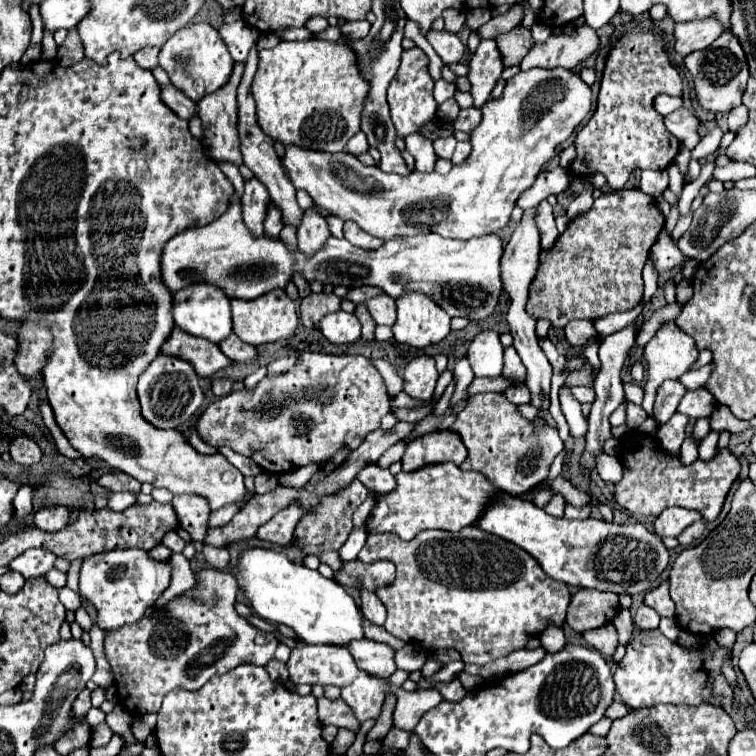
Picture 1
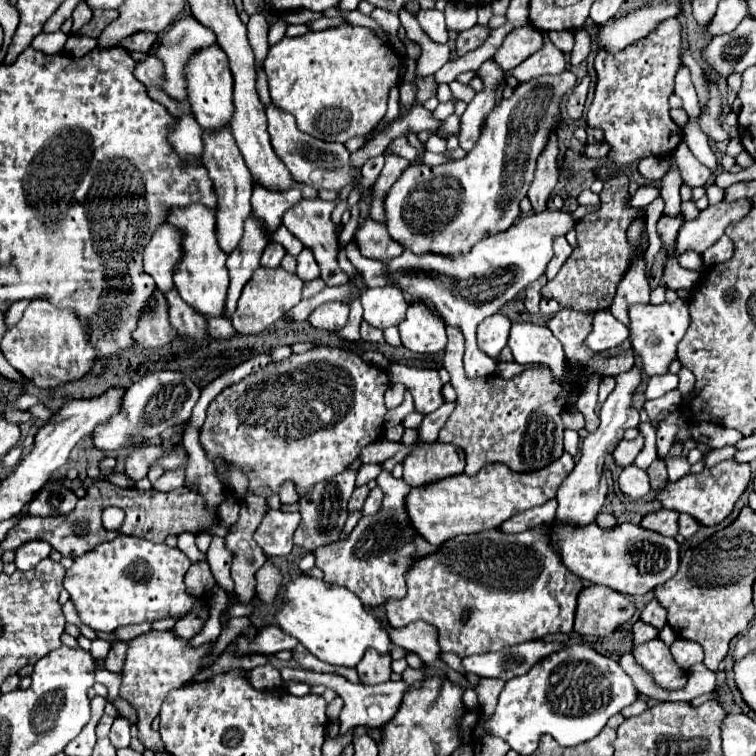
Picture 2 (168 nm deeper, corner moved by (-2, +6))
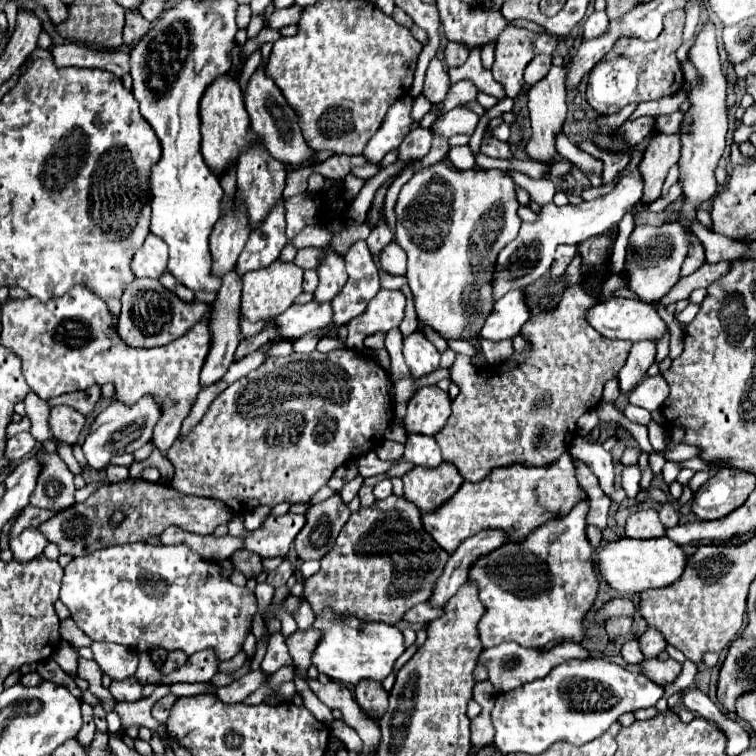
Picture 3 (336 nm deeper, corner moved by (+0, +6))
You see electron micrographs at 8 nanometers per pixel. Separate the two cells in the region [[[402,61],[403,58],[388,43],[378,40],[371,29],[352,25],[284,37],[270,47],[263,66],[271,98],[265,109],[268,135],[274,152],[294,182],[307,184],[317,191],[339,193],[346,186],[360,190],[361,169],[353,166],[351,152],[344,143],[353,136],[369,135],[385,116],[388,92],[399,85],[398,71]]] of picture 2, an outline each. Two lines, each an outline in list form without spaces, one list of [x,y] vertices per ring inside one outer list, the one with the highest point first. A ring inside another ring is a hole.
[[[352,25],[312,31],[298,37],[284,37],[270,47],[265,71],[271,103],[296,119],[298,129],[325,142],[344,144],[353,136],[367,136],[386,114],[391,87],[399,85],[398,71],[403,58],[385,41],[378,40],[371,29]]]
[[[270,103],[265,109],[267,117],[267,129],[271,146],[277,154],[283,166],[290,172],[290,177],[297,184],[307,184],[314,190],[332,190],[341,192],[346,186],[352,186],[353,190],[360,190],[362,184],[362,172],[360,167],[353,166],[351,152],[344,144],[339,142],[325,142],[310,137],[310,134],[298,129],[296,119],[289,112],[283,112]]]

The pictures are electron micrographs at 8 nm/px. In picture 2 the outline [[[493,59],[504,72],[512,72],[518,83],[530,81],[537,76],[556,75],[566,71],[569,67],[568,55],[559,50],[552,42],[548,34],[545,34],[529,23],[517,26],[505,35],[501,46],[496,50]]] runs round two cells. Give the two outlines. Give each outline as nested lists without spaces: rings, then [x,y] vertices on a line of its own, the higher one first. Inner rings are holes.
[[[529,23],[517,26],[505,35],[493,59],[504,72],[511,72],[526,58],[541,49],[543,32]]]
[[[543,33],[543,44],[541,49],[534,52],[519,66],[516,66],[511,72],[518,83],[530,81],[537,76],[556,75],[566,71],[569,67],[568,55],[559,50],[552,42],[548,34]]]

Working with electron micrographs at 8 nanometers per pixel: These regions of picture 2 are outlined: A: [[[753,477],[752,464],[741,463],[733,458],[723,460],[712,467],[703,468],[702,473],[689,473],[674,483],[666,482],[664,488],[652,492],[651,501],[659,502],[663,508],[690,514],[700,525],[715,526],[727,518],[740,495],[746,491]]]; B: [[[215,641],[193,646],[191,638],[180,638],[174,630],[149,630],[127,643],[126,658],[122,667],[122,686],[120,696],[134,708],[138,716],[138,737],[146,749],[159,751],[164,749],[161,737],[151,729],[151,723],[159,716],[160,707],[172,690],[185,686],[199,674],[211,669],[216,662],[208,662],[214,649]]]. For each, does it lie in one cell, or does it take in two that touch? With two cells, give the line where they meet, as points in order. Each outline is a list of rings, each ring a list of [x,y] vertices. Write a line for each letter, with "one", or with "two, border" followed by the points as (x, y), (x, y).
A: one
B: one

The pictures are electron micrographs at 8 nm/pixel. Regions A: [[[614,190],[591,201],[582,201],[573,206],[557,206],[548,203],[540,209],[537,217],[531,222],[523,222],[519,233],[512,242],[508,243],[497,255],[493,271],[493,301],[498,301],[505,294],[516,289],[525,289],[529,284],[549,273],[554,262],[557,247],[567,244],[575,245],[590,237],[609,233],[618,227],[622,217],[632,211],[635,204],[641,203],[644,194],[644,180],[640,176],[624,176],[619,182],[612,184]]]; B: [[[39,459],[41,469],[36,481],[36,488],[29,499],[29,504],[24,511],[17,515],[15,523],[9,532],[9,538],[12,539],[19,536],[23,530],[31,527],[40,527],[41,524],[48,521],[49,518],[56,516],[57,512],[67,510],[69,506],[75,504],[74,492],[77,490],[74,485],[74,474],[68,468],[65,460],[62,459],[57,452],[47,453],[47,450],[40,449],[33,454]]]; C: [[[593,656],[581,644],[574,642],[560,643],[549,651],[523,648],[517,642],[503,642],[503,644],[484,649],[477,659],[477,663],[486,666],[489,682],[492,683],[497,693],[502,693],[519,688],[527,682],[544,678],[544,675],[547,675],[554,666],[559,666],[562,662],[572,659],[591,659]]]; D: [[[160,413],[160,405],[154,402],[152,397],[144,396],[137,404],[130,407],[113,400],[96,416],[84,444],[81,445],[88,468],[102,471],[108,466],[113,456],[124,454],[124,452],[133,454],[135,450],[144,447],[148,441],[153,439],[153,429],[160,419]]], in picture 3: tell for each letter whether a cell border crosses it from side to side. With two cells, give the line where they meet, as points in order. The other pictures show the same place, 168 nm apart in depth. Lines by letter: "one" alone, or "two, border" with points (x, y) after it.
A: one
B: two, border (29, 503), (40, 508), (57, 511)
C: one
D: one

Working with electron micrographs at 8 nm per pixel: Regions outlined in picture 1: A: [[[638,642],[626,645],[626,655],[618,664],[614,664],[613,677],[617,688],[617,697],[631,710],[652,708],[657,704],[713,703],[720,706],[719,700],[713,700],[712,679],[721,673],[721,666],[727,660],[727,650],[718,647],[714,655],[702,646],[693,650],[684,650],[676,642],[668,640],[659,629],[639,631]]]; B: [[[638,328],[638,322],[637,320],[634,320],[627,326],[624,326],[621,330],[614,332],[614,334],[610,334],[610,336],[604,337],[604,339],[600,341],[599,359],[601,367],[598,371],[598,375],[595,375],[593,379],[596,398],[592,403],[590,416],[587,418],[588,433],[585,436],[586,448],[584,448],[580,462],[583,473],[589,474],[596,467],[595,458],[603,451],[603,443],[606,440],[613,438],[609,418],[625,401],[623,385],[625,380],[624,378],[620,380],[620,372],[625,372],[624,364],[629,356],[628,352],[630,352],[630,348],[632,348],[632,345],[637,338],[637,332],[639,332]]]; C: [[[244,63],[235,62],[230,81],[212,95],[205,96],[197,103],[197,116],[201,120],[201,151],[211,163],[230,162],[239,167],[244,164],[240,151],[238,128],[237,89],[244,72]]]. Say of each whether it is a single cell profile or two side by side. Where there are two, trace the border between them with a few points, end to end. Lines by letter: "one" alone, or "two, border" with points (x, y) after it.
A: one
B: one
C: one

